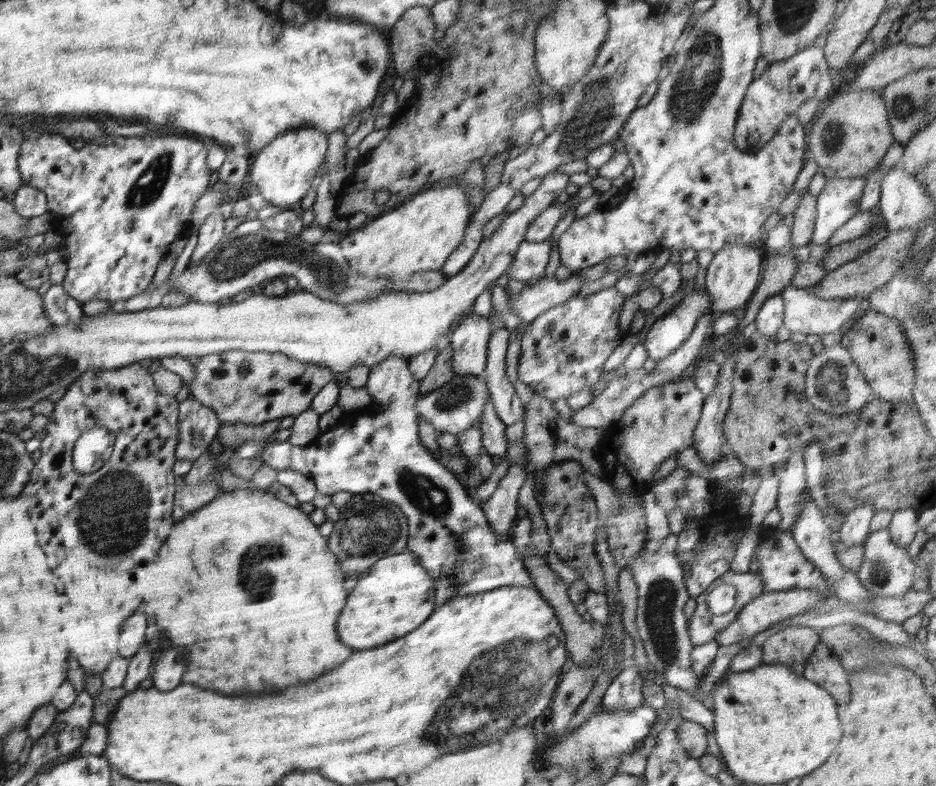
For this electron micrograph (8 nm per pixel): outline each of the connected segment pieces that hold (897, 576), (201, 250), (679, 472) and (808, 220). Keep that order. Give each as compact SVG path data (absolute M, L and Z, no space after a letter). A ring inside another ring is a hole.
M886 528L872 532L868 536L864 544L864 560L855 572L858 575L858 581L862 581L862 585L873 596L900 597L906 595L906 592L912 589L912 585L916 581L918 568L915 566L915 562L910 560L907 548L893 544Z
M218 206L215 212L206 217L205 222L198 230L198 241L191 258L190 264L194 267L198 267L204 261L208 252L224 236L224 221L221 206Z
M676 468L670 476L654 482L650 491L656 496L656 503L664 510L666 515L679 508L679 502L686 493L686 480L691 472L688 468Z
M808 189L802 196L802 202L792 213L794 224L791 244L794 246L809 244L812 240L812 234L814 234L814 224L816 224L817 199L810 194Z

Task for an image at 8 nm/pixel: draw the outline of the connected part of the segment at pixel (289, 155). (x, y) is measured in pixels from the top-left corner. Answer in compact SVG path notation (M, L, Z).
M290 129L276 136L270 144L255 153L252 170L248 174L250 188L261 194L267 204L280 210L290 210L298 204L312 186L318 167L322 167L328 152L326 134L316 129Z

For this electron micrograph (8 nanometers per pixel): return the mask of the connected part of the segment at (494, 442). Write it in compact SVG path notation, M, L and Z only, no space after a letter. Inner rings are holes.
M490 397L484 403L484 417L478 427L482 433L483 450L491 456L495 454L503 456L507 452L508 445L505 431L507 425L498 418Z

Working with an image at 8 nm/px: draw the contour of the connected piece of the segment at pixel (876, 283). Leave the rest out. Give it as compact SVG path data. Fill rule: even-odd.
M900 228L889 232L886 238L880 240L875 246L871 246L858 259L847 262L834 271L827 272L826 276L814 287L814 292L810 293L822 300L854 297L860 300L868 299L876 289L880 289L896 275L902 261L908 259L908 255L910 255L914 239L916 239L916 230L912 230L912 228Z

